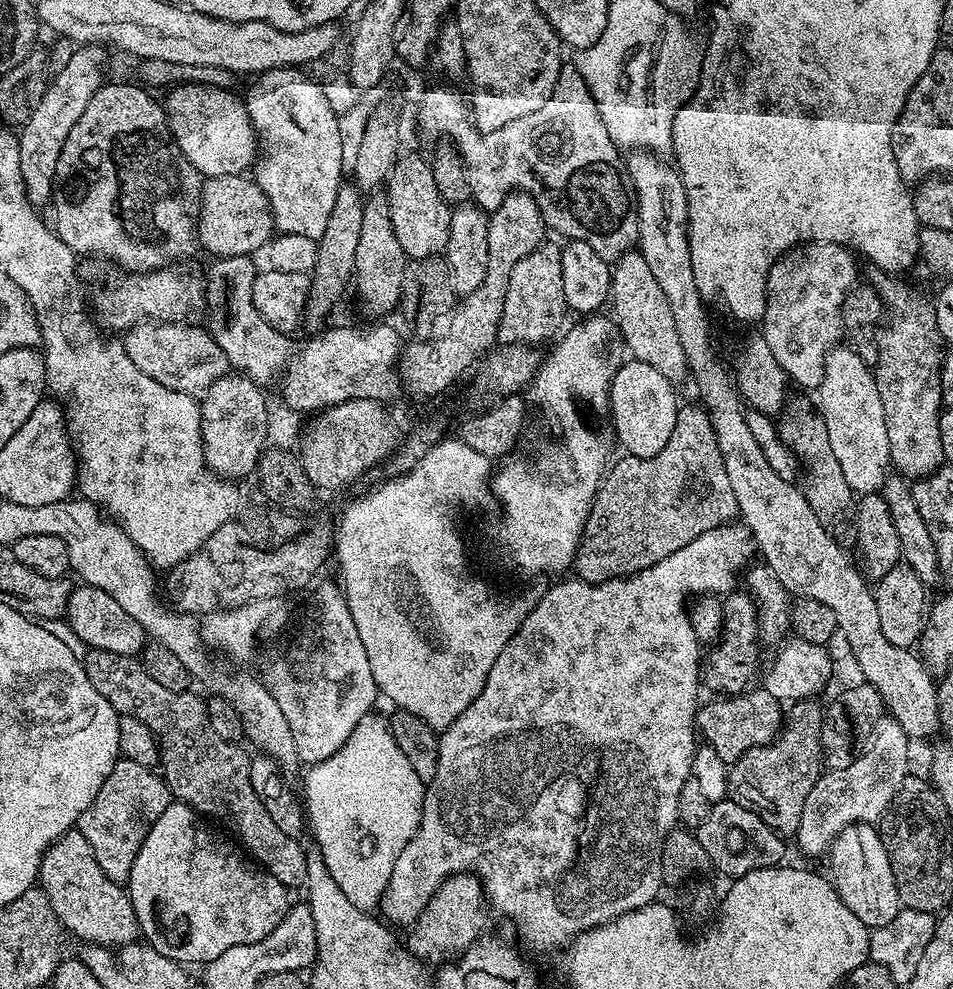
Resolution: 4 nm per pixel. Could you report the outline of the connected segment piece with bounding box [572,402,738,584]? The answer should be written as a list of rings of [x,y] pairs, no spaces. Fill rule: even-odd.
[[[681,403],[677,407],[674,430],[658,454],[650,458],[627,454],[621,457],[617,464],[615,461],[605,471],[600,489],[592,499],[592,509],[580,535],[576,557],[572,560],[575,579],[601,584],[607,580],[619,580],[621,576],[632,576],[662,562],[662,558],[670,558],[674,550],[682,550],[682,546],[694,542],[694,538],[706,530],[714,530],[737,519],[734,489],[730,486],[730,477],[726,475],[726,466],[718,450],[714,426],[707,408],[699,403]]]

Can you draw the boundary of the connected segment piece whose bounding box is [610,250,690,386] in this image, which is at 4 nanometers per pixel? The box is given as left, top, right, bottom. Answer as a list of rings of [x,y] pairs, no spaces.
[[[638,250],[627,252],[621,260],[615,261],[610,308],[616,311],[614,319],[624,347],[635,359],[646,362],[646,366],[654,366],[654,370],[658,370],[658,374],[662,374],[662,378],[669,380],[673,386],[680,386],[684,379],[689,379],[686,350],[682,350],[678,329],[674,327],[674,310],[670,310],[670,302],[666,294],[662,294],[662,286],[658,286],[650,266],[646,266],[646,258],[642,258]]]

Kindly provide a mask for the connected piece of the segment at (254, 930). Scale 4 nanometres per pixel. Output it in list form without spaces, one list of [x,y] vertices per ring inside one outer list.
[[[168,804],[146,834],[126,881],[126,891],[132,899],[143,939],[158,950],[158,954],[185,966],[209,964],[222,954],[222,950],[230,950],[230,946],[242,946],[266,938],[266,934],[282,922],[290,907],[289,888],[282,886],[278,878],[263,868],[249,862],[235,843],[219,840],[204,823],[205,817],[189,804]]]

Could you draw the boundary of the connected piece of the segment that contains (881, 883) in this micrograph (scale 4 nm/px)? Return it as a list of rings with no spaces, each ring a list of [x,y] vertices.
[[[871,823],[846,826],[846,830],[842,830],[833,838],[831,856],[830,879],[842,902],[850,906],[850,911],[870,930],[894,922],[902,905],[898,886],[894,882],[894,870],[890,866],[890,858],[886,854],[886,846],[882,842],[877,825]]]

